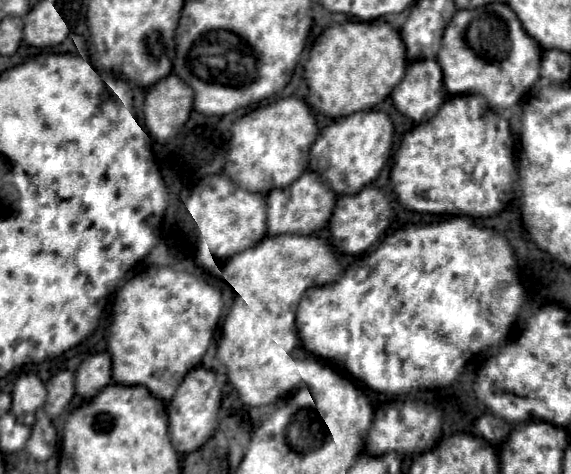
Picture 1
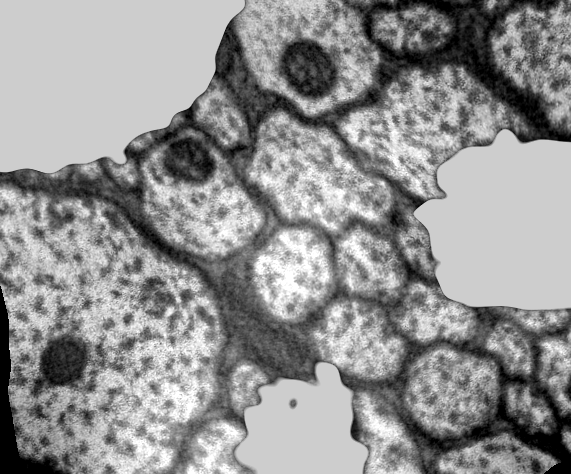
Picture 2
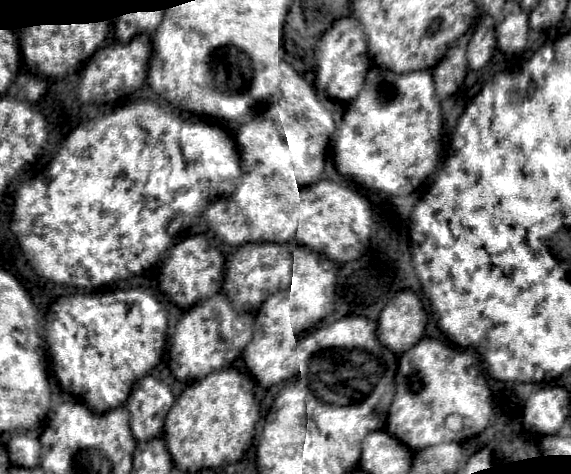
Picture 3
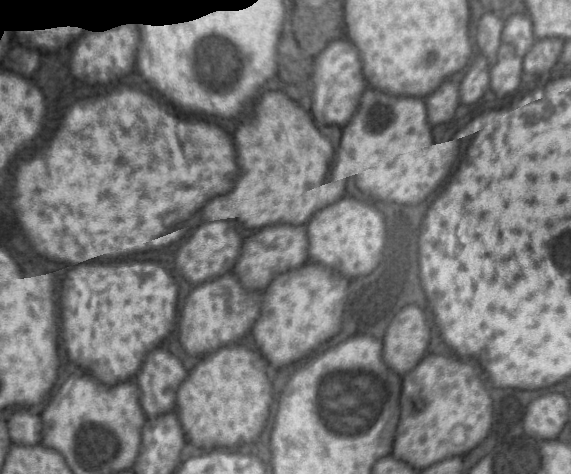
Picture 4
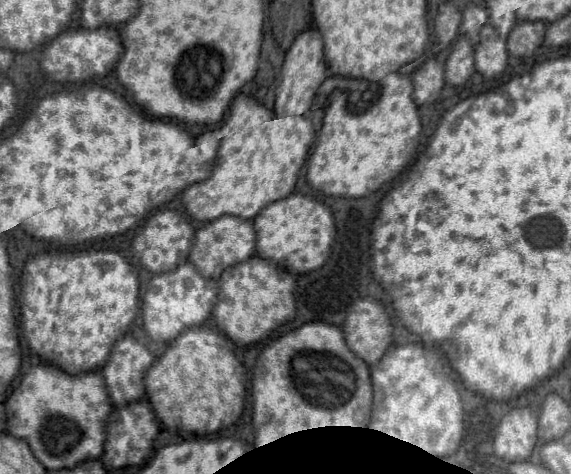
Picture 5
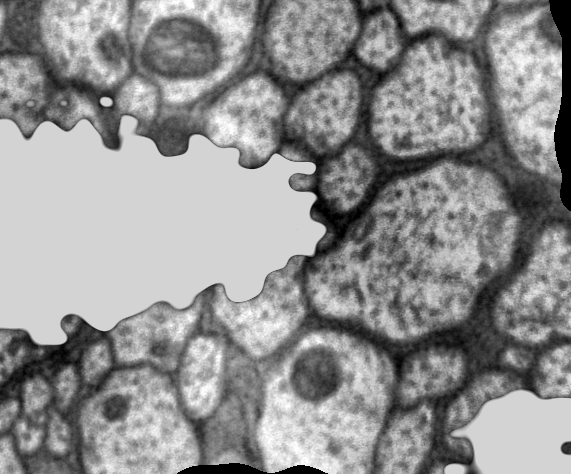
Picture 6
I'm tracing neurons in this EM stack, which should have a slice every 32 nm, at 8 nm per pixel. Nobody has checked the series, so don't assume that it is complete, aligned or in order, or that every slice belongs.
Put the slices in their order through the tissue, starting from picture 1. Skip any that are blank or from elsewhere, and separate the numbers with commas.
1, 6, 3, 4, 5, 2

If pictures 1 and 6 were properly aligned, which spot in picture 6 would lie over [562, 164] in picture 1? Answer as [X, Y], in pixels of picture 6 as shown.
[534, 85]

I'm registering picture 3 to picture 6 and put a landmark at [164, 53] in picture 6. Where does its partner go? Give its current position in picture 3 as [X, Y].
[360, 372]

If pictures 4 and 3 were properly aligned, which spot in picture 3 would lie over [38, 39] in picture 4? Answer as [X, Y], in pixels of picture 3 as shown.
[47, 66]

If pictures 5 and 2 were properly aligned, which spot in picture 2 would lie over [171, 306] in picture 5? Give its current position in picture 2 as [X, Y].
[445, 315]

